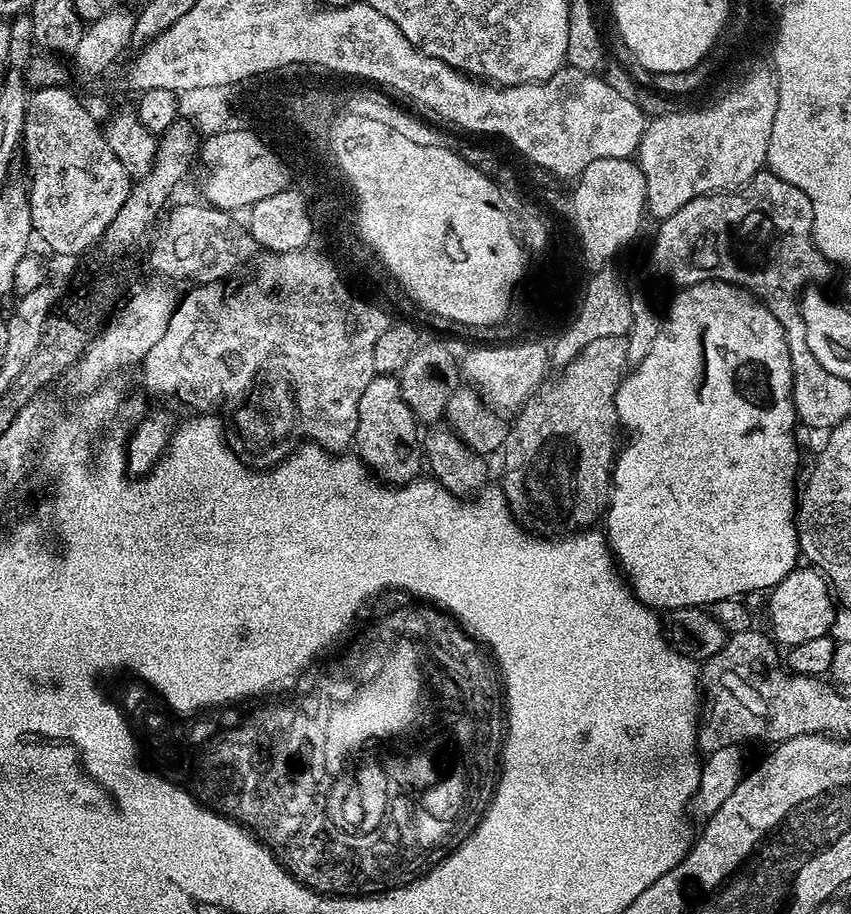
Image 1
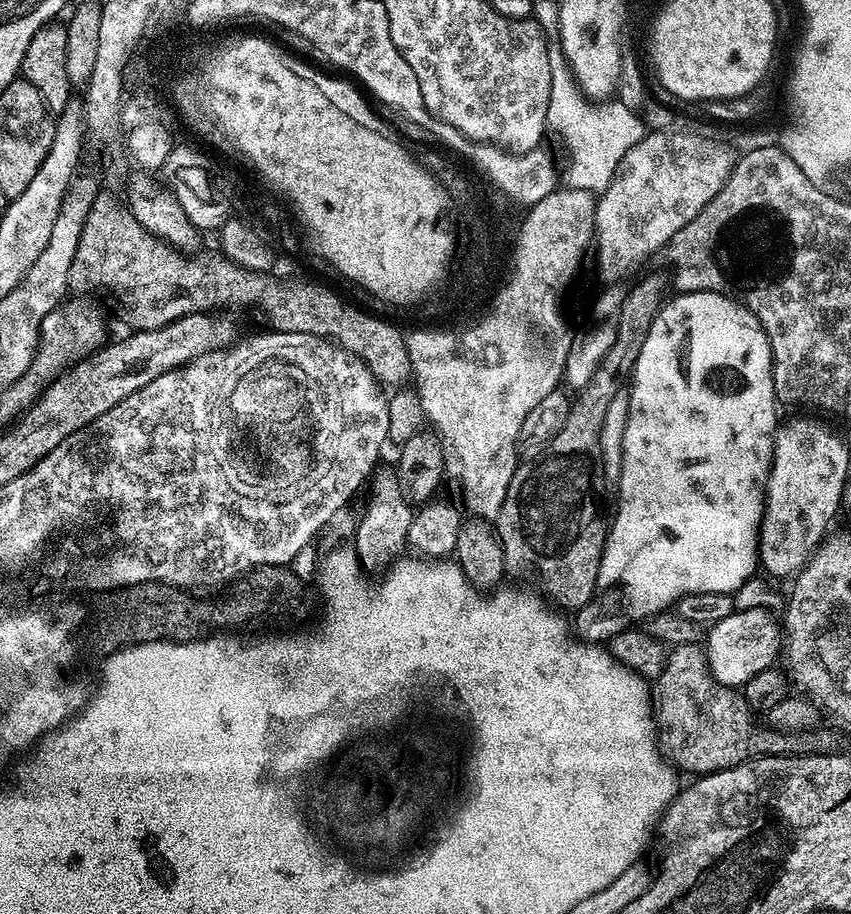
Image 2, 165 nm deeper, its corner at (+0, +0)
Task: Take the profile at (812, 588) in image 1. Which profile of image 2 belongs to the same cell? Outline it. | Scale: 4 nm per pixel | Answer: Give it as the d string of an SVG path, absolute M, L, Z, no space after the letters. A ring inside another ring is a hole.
M764 606L734 611L728 618L711 625L706 632L708 668L719 684L739 689L754 674L773 667L782 652L782 624Z

